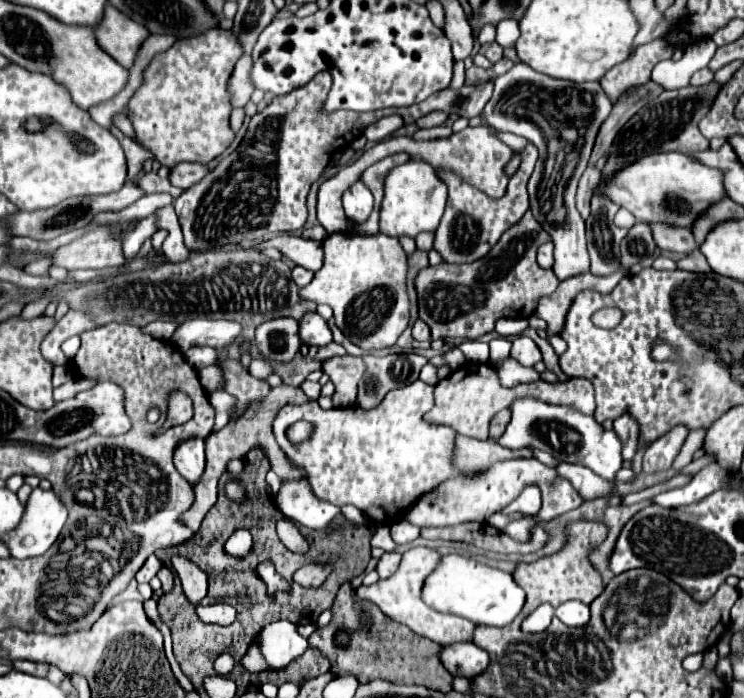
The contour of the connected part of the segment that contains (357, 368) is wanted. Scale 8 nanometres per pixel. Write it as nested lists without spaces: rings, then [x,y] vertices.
[[[345,355],[323,361],[323,371],[331,377],[335,385],[333,403],[335,407],[351,407],[357,399],[357,383],[365,373],[365,363],[361,357]]]

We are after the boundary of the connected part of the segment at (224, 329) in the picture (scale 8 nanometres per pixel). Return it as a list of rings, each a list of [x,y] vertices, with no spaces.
[[[189,319],[179,325],[179,329],[173,333],[171,343],[185,353],[189,347],[227,347],[241,337],[241,325],[227,321],[227,319]]]

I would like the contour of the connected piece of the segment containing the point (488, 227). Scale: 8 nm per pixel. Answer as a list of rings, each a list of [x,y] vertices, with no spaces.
[[[529,143],[521,151],[521,167],[517,169],[517,175],[511,177],[507,195],[501,199],[491,199],[477,187],[467,185],[465,179],[461,179],[461,175],[457,175],[451,169],[437,169],[437,177],[441,177],[441,181],[449,189],[445,215],[441,219],[441,225],[435,231],[435,251],[443,257],[445,263],[463,265],[463,263],[473,263],[481,259],[501,239],[501,233],[505,233],[511,225],[515,225],[523,217],[523,213],[529,209],[527,181],[529,181],[529,175],[533,173],[535,163],[537,163],[537,147]]]

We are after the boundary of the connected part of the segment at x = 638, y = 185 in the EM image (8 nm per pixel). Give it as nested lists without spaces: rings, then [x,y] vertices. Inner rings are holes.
[[[653,153],[641,157],[607,183],[607,195],[617,205],[629,209],[637,221],[669,223],[687,229],[693,229],[693,223],[713,203],[727,197],[723,187],[723,171],[705,167],[701,161],[687,153]]]

